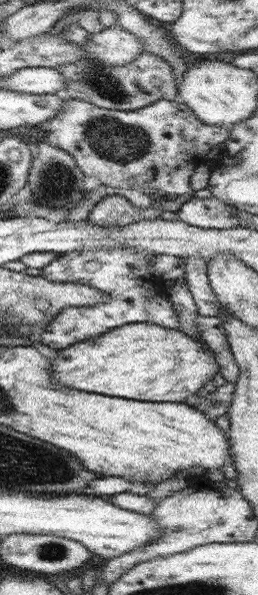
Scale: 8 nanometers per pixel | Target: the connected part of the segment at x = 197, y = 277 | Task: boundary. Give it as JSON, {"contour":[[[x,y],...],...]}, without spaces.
{"contour":[[[192,255],[185,259],[188,289],[198,308],[198,313],[204,316],[218,316],[223,306],[212,289],[208,273],[200,255]]]}

